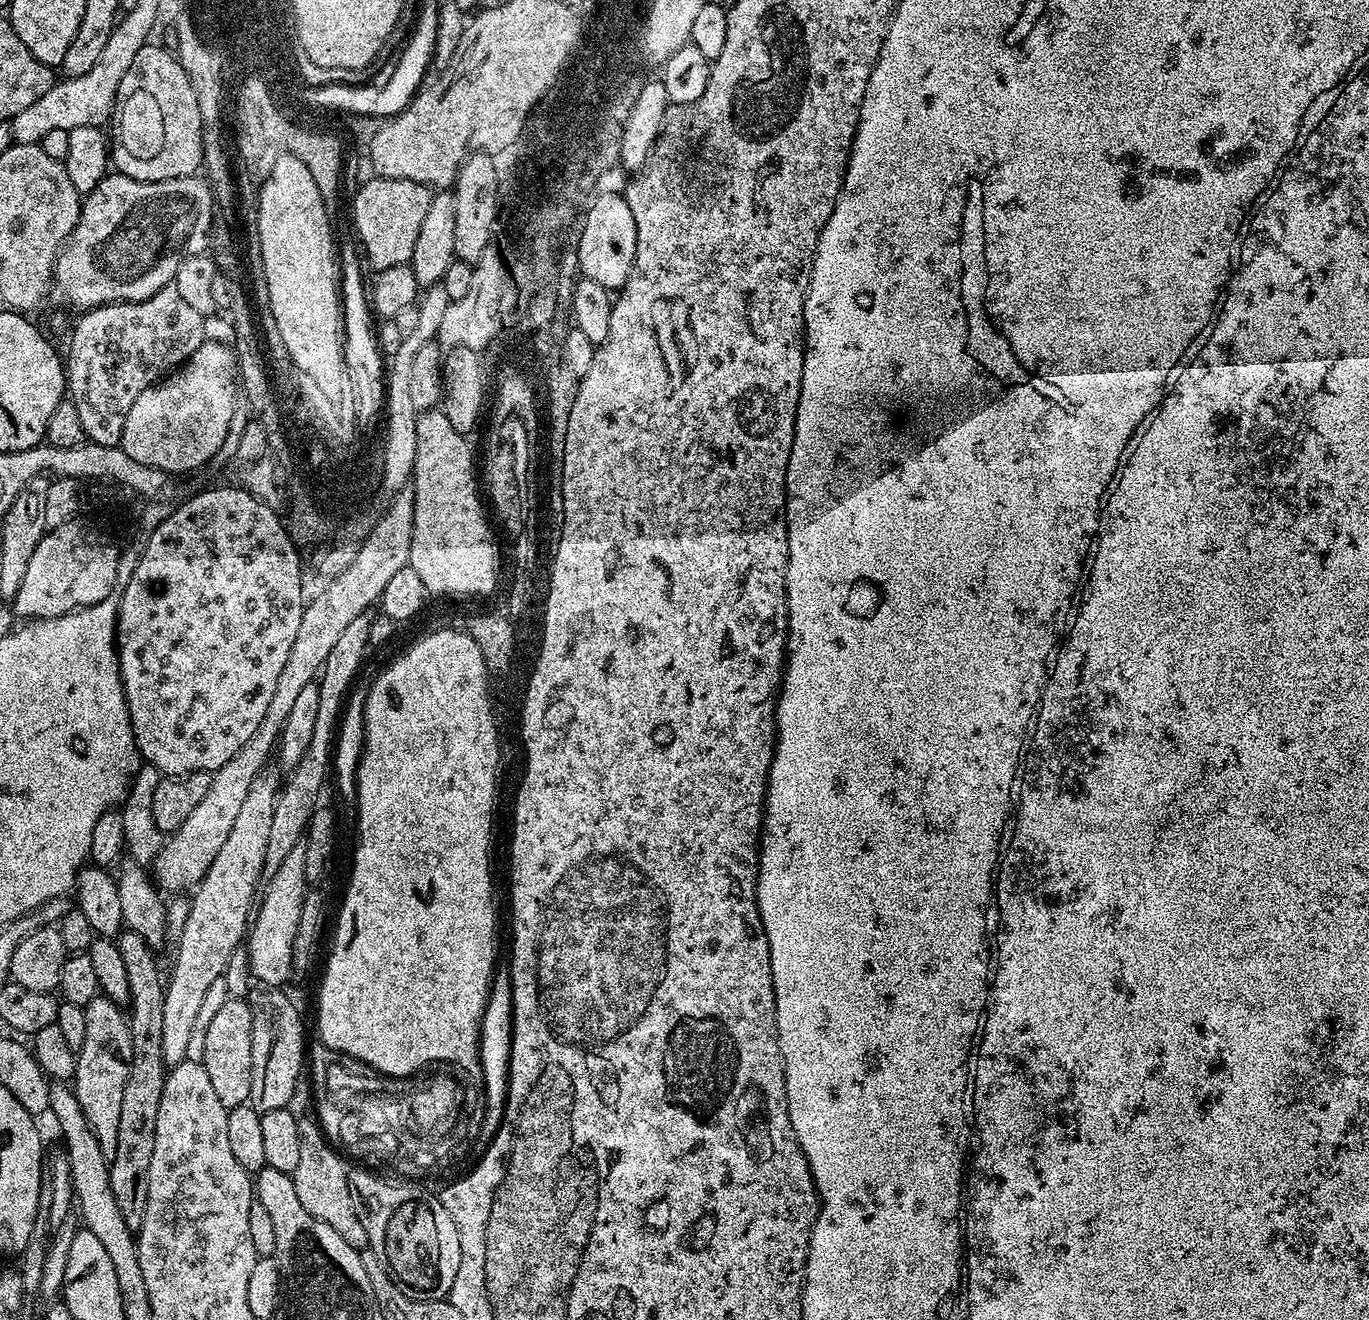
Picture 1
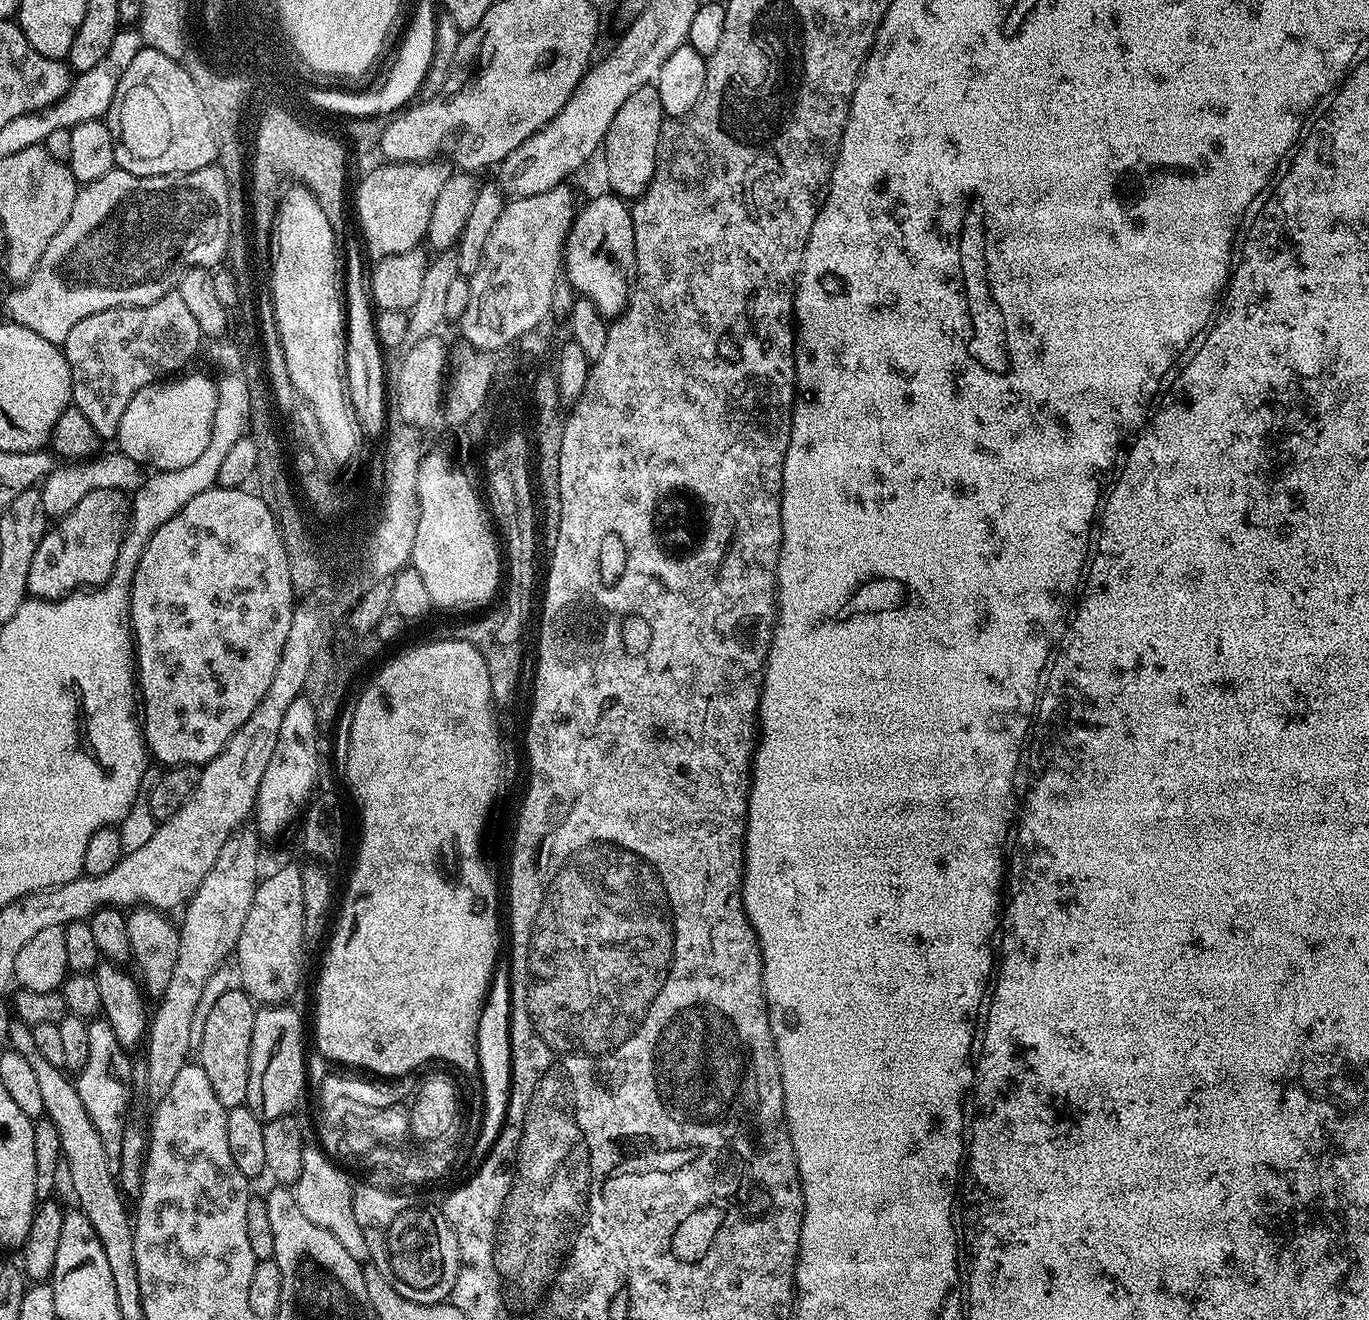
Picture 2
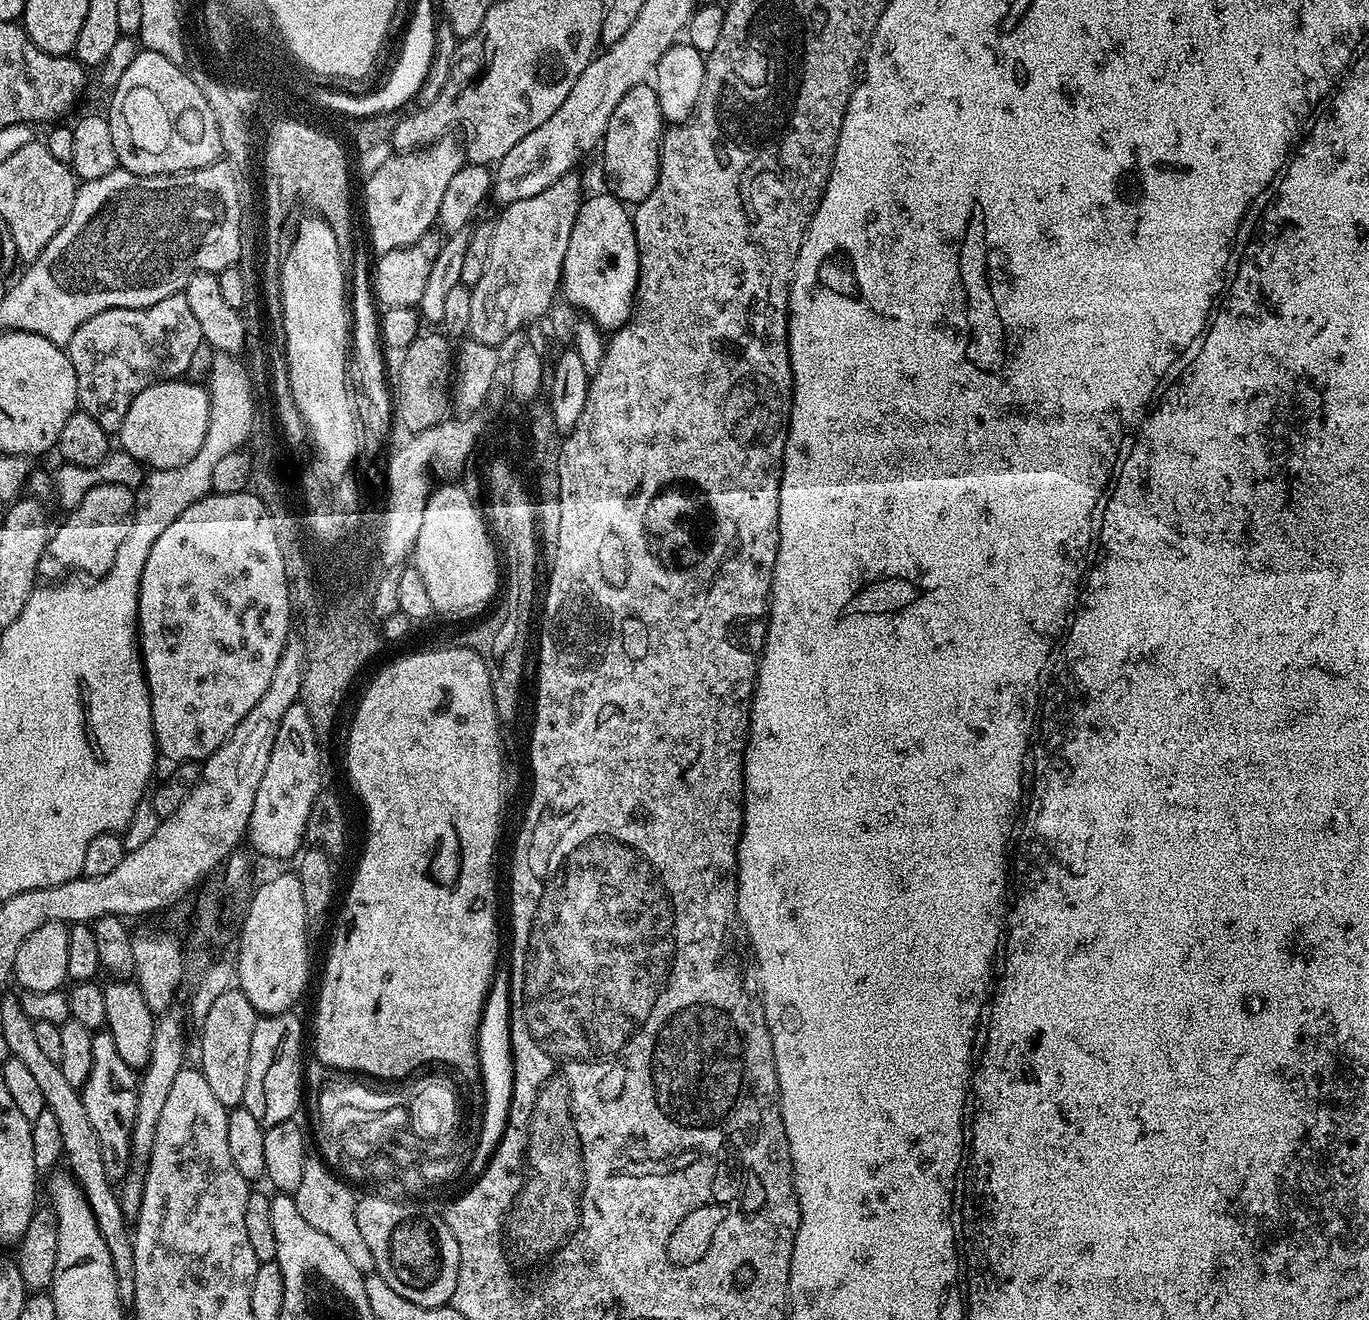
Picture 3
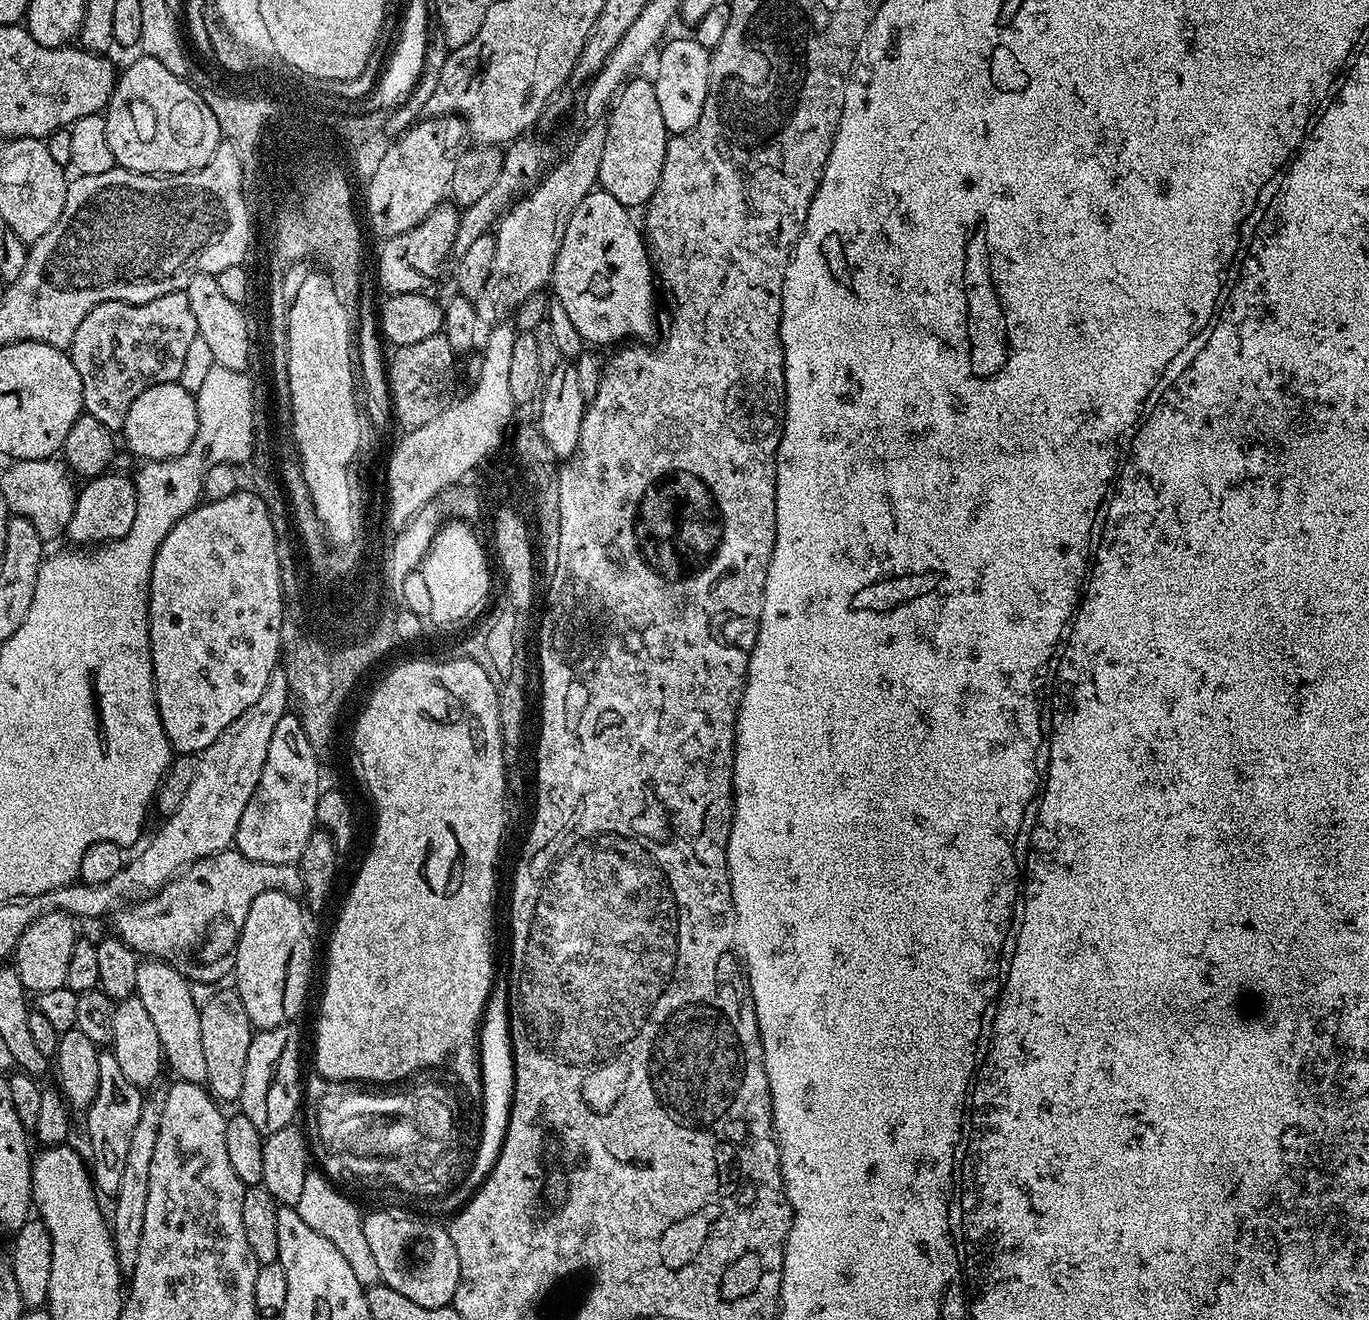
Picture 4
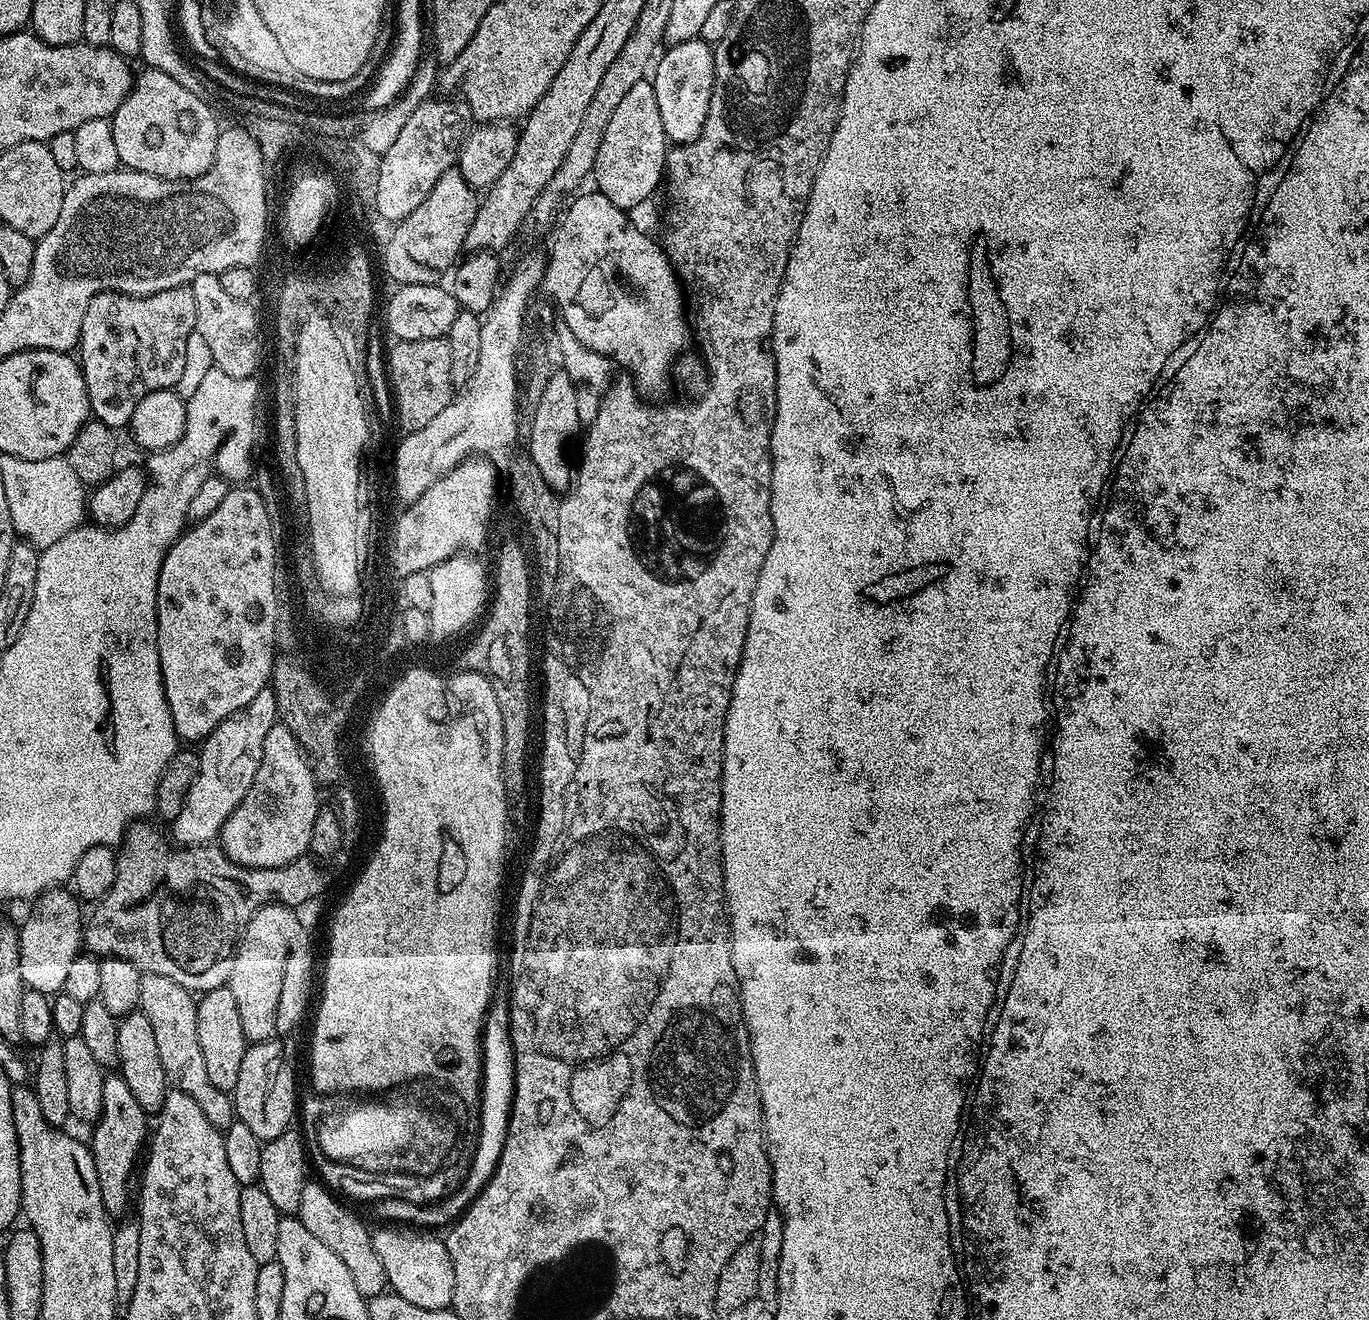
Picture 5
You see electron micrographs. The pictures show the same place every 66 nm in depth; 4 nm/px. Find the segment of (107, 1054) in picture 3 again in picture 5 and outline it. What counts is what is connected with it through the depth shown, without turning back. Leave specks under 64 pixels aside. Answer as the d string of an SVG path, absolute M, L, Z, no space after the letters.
M118 1074L105 1075L102 1082L102 1114L91 1129L92 1171L98 1174L100 1203L104 1205L109 1217L120 1218L128 1208L128 1195L133 1195L134 1177L150 1136L150 1120L138 1106L130 1086Z

